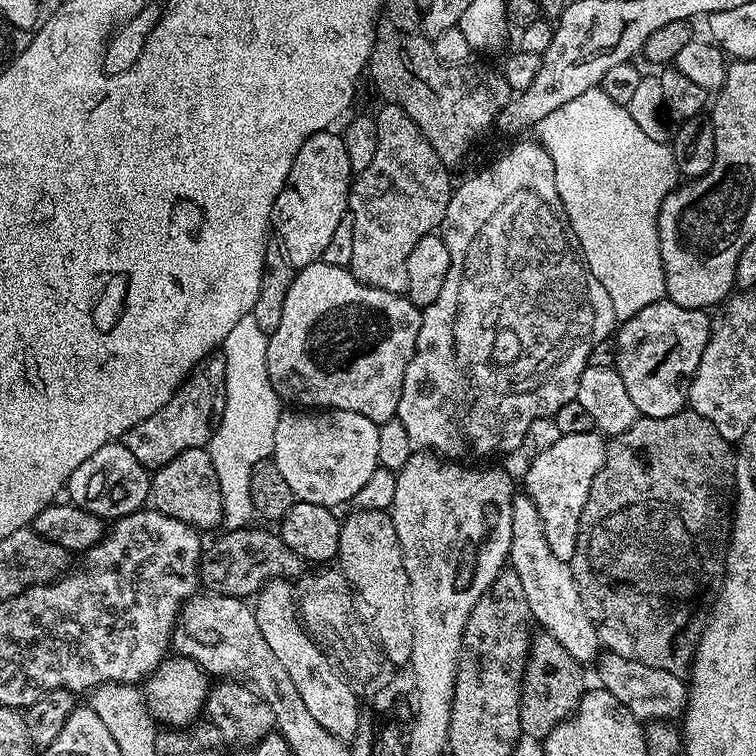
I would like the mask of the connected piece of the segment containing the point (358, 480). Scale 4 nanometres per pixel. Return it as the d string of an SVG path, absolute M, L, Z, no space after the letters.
M300 410L297 416L281 415L278 426L274 430L274 446L271 459L278 466L282 478L286 478L286 486L290 486L296 500L314 502L318 506L335 509L336 504L347 505L366 486L370 474L378 467L378 434L380 425L370 422L370 418L362 418L362 414L354 414L350 410Z

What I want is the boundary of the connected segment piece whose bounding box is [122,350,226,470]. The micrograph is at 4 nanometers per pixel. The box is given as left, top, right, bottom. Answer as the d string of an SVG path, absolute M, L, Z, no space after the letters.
M217 350L194 366L194 370L186 377L175 394L150 418L138 422L138 426L130 426L122 438L122 443L143 468L155 470L166 466L182 450L203 448L212 441L216 427L220 424L222 414L226 410L226 358L223 351Z

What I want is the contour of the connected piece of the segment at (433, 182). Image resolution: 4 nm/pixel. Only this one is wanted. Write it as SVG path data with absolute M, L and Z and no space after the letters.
M385 103L383 107L384 109L378 114L375 113L374 116L378 126L378 150L374 154L370 166L366 166L366 170L355 173L352 189L348 191L348 212L352 215L354 228L354 254L351 255L348 268L352 276L358 278L360 284L374 286L380 290L390 290L390 294L404 294L408 291L406 286L406 258L410 258L410 250L414 250L414 246L418 246L418 238L433 235L443 225L446 218L446 206L450 206L454 180L448 177L451 176L450 170L442 162L442 158L438 158L438 154L434 154L434 146L430 146L430 142L422 134L422 130L418 130L418 126L414 126L414 118L410 118L410 114L406 114L406 110L402 110L402 106L397 104Z

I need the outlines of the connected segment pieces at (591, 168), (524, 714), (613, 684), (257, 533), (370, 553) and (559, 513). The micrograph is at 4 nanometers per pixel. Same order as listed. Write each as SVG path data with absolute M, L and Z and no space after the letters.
M599 86L586 90L586 94L578 94L578 98L566 102L566 106L558 106L558 110L554 110L552 114L546 114L546 118L542 118L534 125L534 136L544 147L546 154L550 154L554 164L554 182L558 186L558 198L562 202L565 214L568 215L568 225L578 238L580 253L584 255L588 269L592 271L594 278L598 278L598 282L602 282L602 286L606 286L606 294L610 294L610 303L614 305L617 321L629 320L634 314L638 314L638 310L665 299L662 254L658 242L658 214L666 194L670 194L678 184L678 173L671 147L665 141L655 140L649 138L647 134L642 134L641 128L634 123L634 118L630 118L627 107L614 102L614 98L610 98L610 94L603 92Z
M537 631L528 647L528 664L524 668L524 681L520 695L520 730L524 736L542 742L567 716L575 712L584 697L585 669L562 647L562 642L549 632Z
M607 651L599 657L599 664L599 683L610 694L614 694L614 698L618 698L618 702L622 702L622 706L626 706L626 710L630 710L630 714L634 714L634 718L638 721L672 722L688 706L688 686L681 677L670 674L666 670L658 670L654 666L646 666L646 662L637 660L635 656L622 658L622 654Z
M249 526L246 528L233 528L231 530L221 531L219 533L221 536L209 548L207 545L203 549L200 558L200 582L205 589L222 596L252 598L262 588L265 576L283 572L284 575L293 573L299 577L303 573L303 568L306 568L305 561L300 560L298 554L294 554L294 550L290 550L290 546L282 543L279 535L275 531L267 532L264 528L256 527Z
M352 510L349 516L343 517L340 525L340 537L338 538L338 565L344 571L343 578L351 589L358 591L361 598L361 611L365 620L371 623L380 640L384 641L384 647L393 660L403 661L408 665L412 662L412 647L414 646L414 634L410 619L410 601L408 598L408 579L406 578L406 566L402 562L402 546L398 542L398 534L394 530L394 522L391 515L385 510Z
M595 430L586 434L566 434L560 436L550 450L535 453L528 464L523 491L534 502L538 518L542 518L542 530L546 530L550 550L554 550L554 555L567 564L571 564L574 558L582 510L586 506L590 486L604 465L605 451L605 437Z

